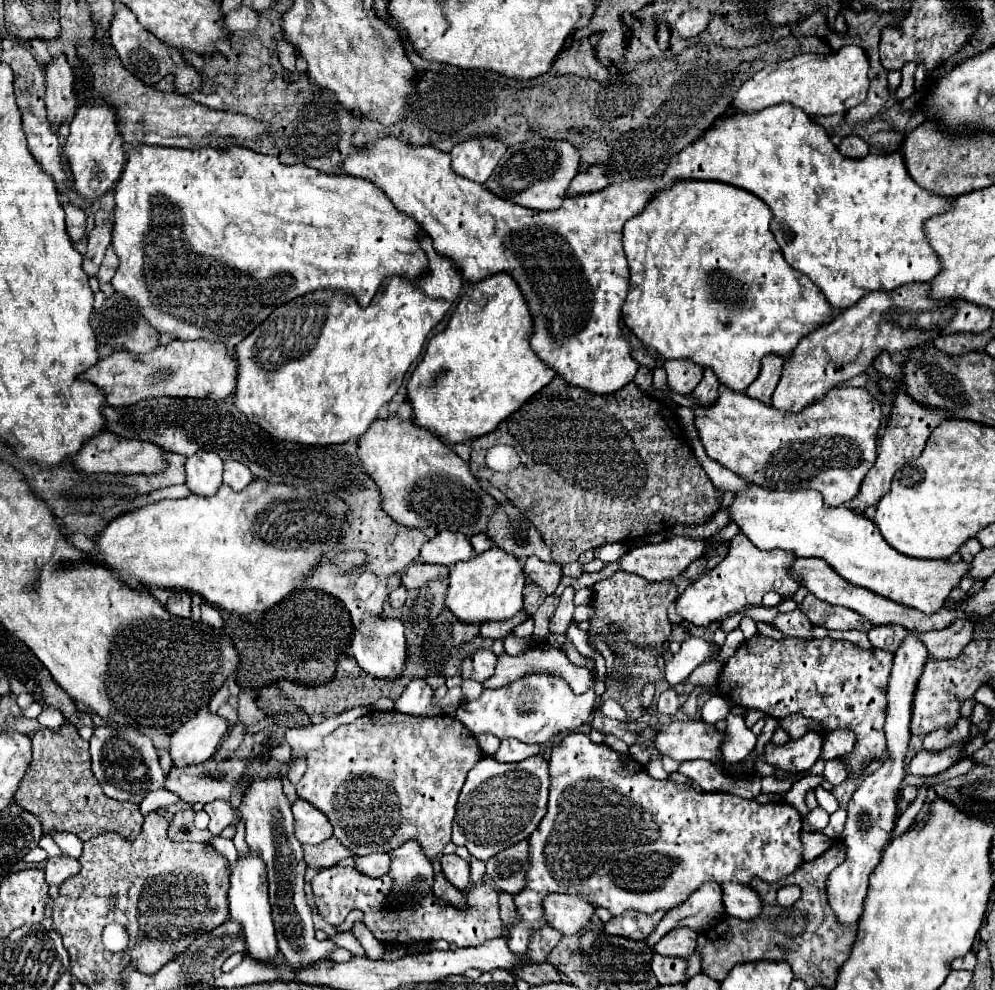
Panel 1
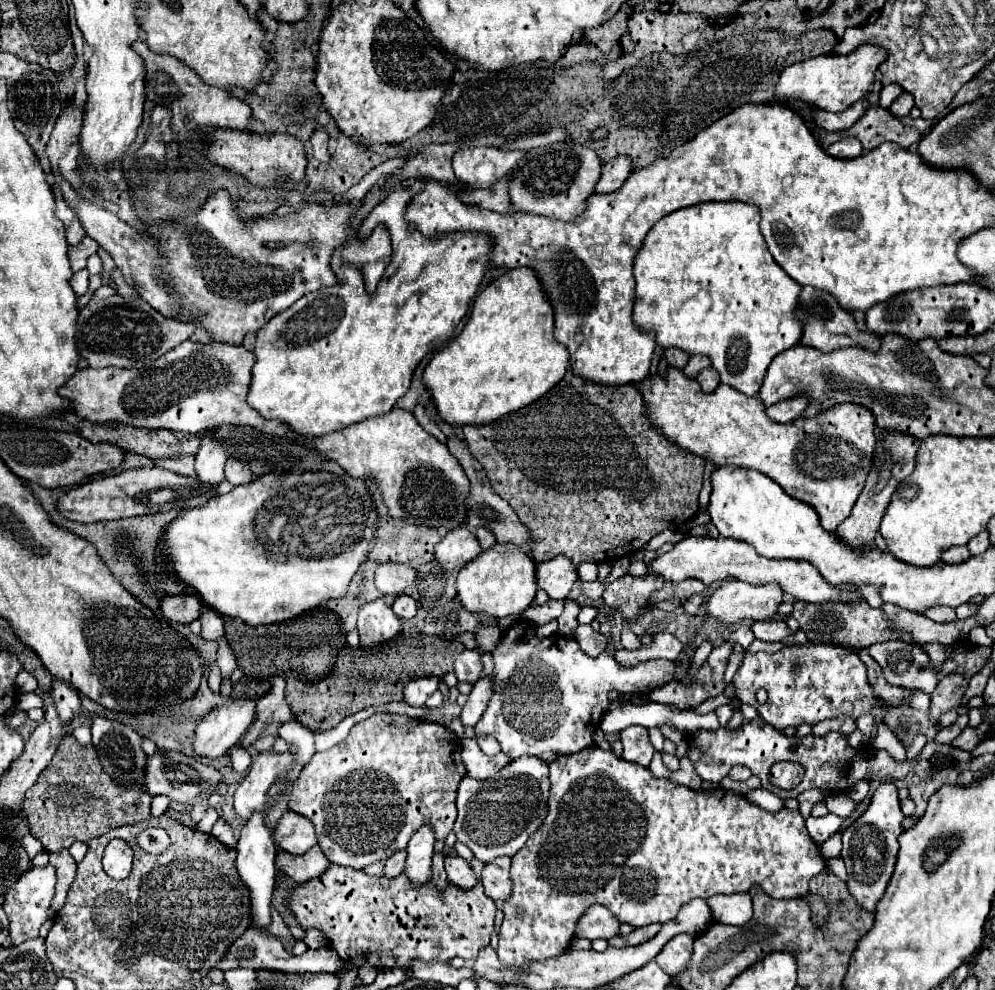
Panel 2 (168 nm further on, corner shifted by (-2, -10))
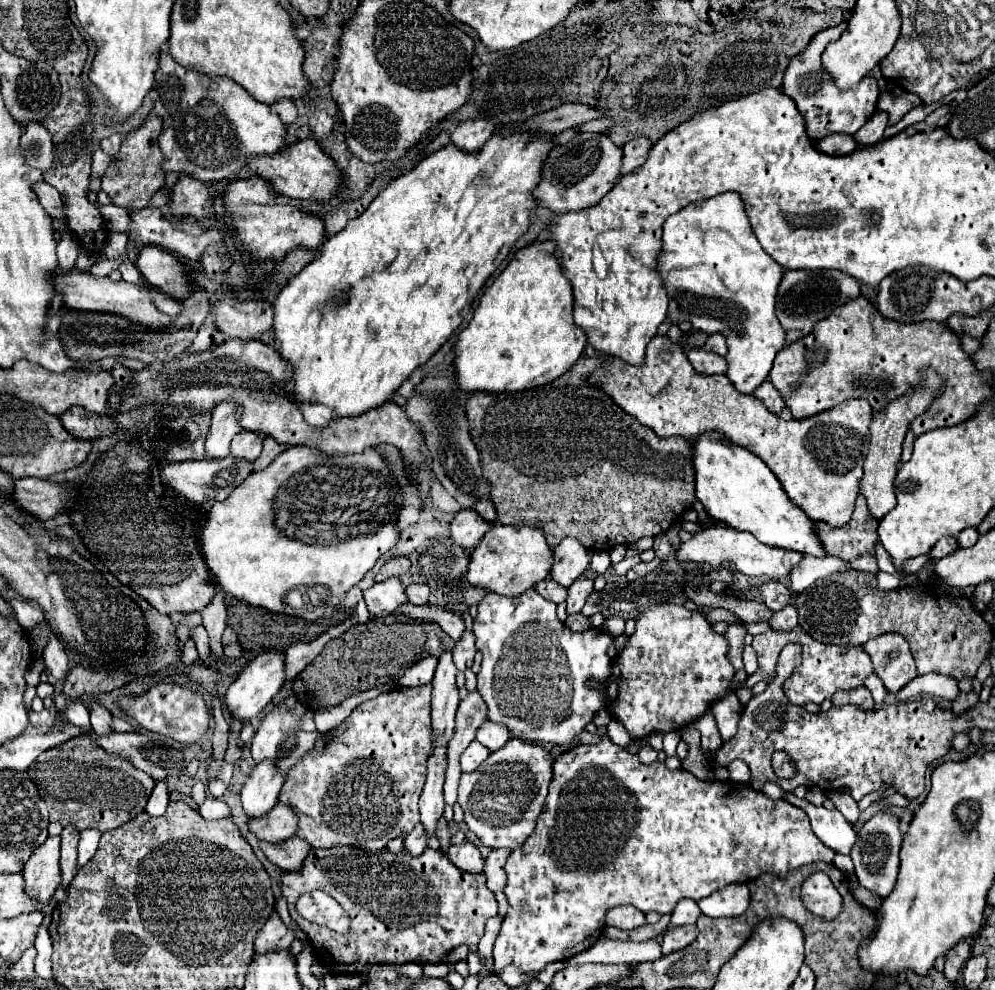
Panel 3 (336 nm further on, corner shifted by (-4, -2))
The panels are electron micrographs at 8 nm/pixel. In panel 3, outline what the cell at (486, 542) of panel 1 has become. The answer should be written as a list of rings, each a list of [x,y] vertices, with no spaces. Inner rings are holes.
[[[480,499],[480,501],[476,503],[474,511],[476,511],[478,515],[482,515],[482,517],[484,517],[486,521],[490,521],[490,523],[494,523],[494,519],[496,519],[496,509],[494,509],[494,503],[492,503],[490,499]]]

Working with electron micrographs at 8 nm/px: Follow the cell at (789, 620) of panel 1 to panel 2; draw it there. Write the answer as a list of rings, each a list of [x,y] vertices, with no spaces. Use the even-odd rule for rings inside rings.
[[[776,619],[774,621],[754,621],[752,631],[756,639],[760,641],[784,641],[786,637],[796,633],[784,621],[776,621]]]

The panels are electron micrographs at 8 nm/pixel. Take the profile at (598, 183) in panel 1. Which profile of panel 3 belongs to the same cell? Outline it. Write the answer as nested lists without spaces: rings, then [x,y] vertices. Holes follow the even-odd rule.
[[[636,137],[636,139],[628,141],[622,149],[624,149],[622,173],[630,173],[648,159],[648,153],[652,149],[652,141],[648,137]]]

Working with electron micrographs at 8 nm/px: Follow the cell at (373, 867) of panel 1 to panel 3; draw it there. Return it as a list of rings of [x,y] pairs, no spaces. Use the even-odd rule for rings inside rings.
[[[418,823],[418,825],[406,835],[404,849],[406,849],[410,855],[420,855],[426,847],[428,847],[428,835],[426,835],[426,831],[424,831],[424,825]]]

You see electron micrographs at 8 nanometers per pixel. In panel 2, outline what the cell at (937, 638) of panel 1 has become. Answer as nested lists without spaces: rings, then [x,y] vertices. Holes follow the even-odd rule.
[[[884,641],[868,647],[868,653],[880,663],[888,683],[906,689],[922,689],[932,693],[938,685],[938,671],[930,665],[928,653],[920,645],[904,641]]]

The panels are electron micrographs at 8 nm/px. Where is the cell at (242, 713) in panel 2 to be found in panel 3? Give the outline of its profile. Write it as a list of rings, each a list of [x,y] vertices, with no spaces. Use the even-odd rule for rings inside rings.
[[[266,651],[266,653],[256,655],[226,691],[228,713],[232,717],[238,717],[242,723],[248,723],[252,717],[264,711],[264,707],[278,695],[282,685],[284,685],[284,653]]]

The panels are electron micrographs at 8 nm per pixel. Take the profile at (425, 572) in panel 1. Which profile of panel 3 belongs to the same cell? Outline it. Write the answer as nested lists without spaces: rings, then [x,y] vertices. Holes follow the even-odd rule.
[[[394,557],[394,559],[386,561],[386,563],[380,567],[380,571],[378,571],[378,575],[376,575],[374,579],[376,579],[376,581],[384,581],[384,579],[388,579],[388,577],[392,577],[392,575],[400,577],[400,575],[404,575],[408,569],[410,569],[410,559],[408,559],[408,557]]]

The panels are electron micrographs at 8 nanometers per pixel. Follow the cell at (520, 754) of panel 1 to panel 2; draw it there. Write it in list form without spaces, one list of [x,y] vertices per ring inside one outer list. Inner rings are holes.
[[[474,737],[474,739],[462,739],[462,761],[466,765],[466,775],[474,779],[490,779],[502,767],[506,767],[512,761],[512,757],[504,755],[502,751],[494,757],[484,755]]]

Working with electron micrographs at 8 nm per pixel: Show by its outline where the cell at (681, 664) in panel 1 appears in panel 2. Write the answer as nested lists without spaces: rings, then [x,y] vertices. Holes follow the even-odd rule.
[[[518,623],[512,629],[508,629],[500,641],[500,645],[492,651],[494,655],[494,697],[490,699],[484,715],[480,717],[478,725],[474,725],[474,731],[478,735],[492,735],[498,739],[504,753],[508,753],[512,759],[532,755],[542,757],[544,753],[576,753],[592,745],[592,735],[596,727],[600,725],[604,713],[608,711],[608,693],[618,691],[622,695],[634,695],[644,693],[648,695],[654,689],[664,687],[668,681],[674,679],[676,665],[668,659],[652,659],[644,661],[632,667],[620,665],[614,657],[600,653],[598,657],[588,657],[580,651],[578,643],[574,639],[562,639],[560,635],[552,635],[546,639],[538,639],[534,635],[534,625],[530,623]]]

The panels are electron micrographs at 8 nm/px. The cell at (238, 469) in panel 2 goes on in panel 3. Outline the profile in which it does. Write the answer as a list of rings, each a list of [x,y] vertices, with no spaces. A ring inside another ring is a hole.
[[[240,431],[232,439],[232,455],[240,457],[240,459],[256,461],[260,457],[260,451],[262,451],[262,441],[264,441],[262,433]]]

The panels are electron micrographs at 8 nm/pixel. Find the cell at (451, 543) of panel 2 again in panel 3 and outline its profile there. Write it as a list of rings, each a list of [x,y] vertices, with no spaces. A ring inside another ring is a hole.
[[[462,509],[450,523],[454,543],[464,549],[474,549],[488,529],[490,523],[484,523],[484,519],[474,509]]]

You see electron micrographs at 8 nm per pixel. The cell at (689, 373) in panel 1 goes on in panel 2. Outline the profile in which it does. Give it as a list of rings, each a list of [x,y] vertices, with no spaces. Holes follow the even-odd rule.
[[[692,355],[682,371],[684,371],[686,377],[694,379],[694,377],[696,377],[702,369],[706,369],[706,367],[710,367],[710,359],[706,359],[706,357],[702,357],[702,355]]]

